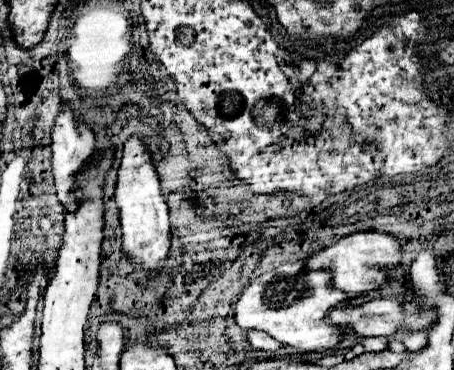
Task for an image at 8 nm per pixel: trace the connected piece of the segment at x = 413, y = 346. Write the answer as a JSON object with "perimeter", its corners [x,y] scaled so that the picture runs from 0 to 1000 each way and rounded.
{"perimeter":[[[896,895],[896,900],[874,900],[866,916],[879,916],[879,922],[888,922],[901,954],[919,954],[919,949],[936,943],[936,938],[941,938],[941,927],[945,927],[945,911],[941,911],[941,900],[910,905],[910,900],[901,900],[901,895]]]}

